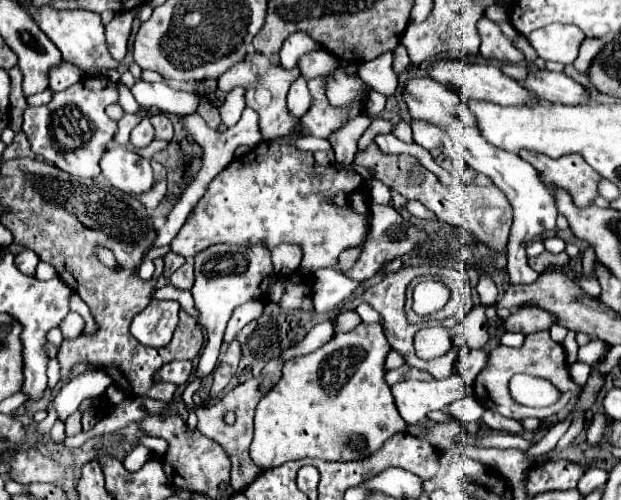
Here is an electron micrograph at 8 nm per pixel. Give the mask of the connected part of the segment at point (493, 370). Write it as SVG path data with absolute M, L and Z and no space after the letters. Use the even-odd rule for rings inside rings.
M542 330L542 332L534 332L534 334L528 334L524 338L524 344L520 348L510 348L510 346L496 346L494 350L490 350L490 360L486 364L486 368L478 374L476 382L474 382L474 396L476 400L484 406L484 408L490 408L494 412L500 412L502 416L508 416L508 418L514 418L514 420L524 420L528 416L534 416L534 418L540 418L540 420L546 420L550 416L554 416L556 412L560 412L572 398L578 398L582 394L582 386L576 384L572 378L570 378L570 370L568 370L568 364L566 364L566 352L562 348L562 344L554 342L550 338L550 332ZM514 374L530 374L530 376L536 376L536 378L544 378L548 382L552 382L558 392L560 392L560 398L554 406L550 408L528 408L528 406L522 406L518 404L512 396L510 396L510 390L508 390L508 382Z

